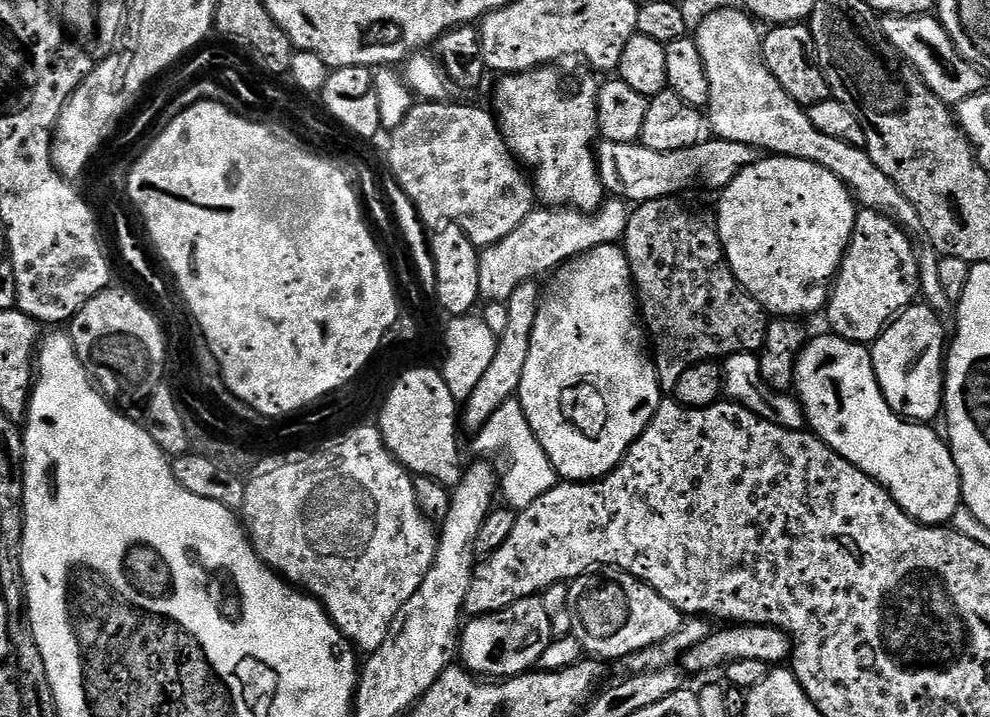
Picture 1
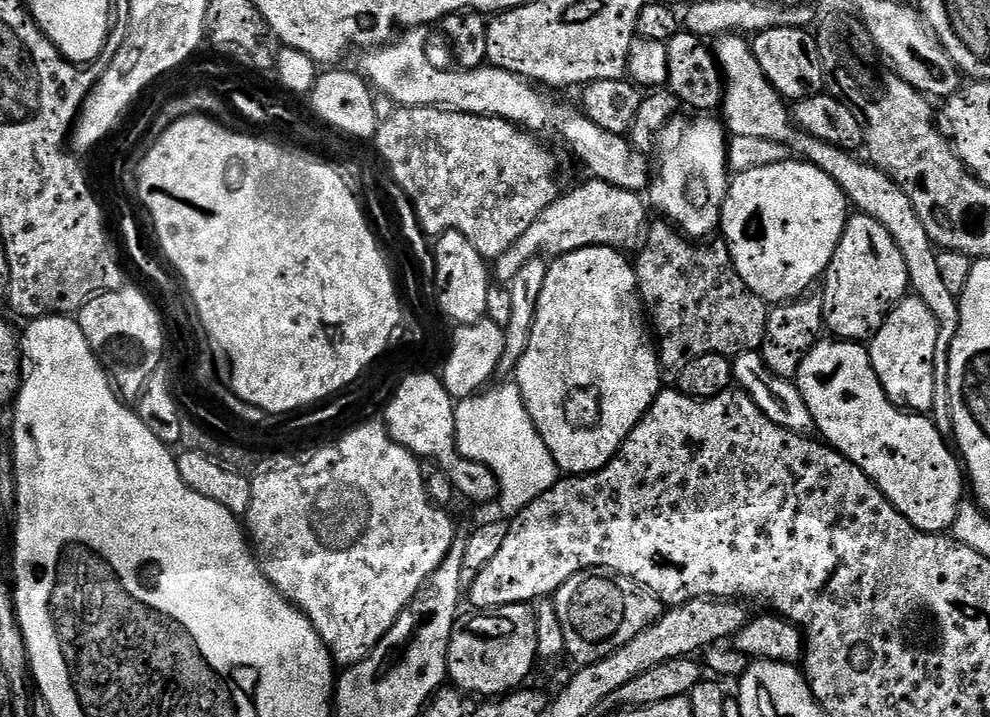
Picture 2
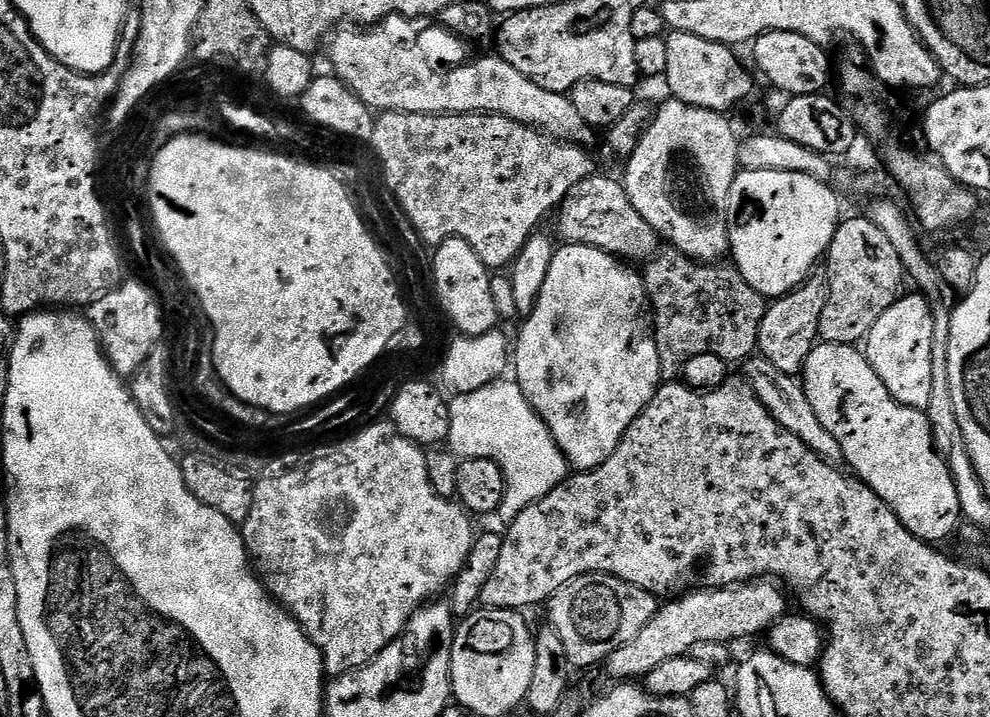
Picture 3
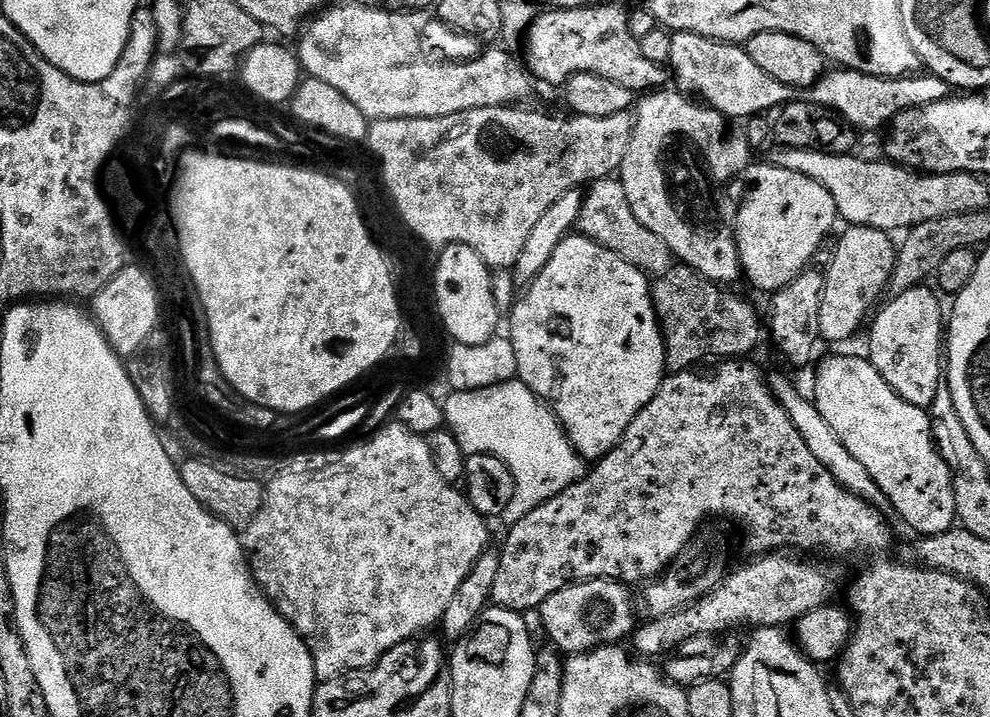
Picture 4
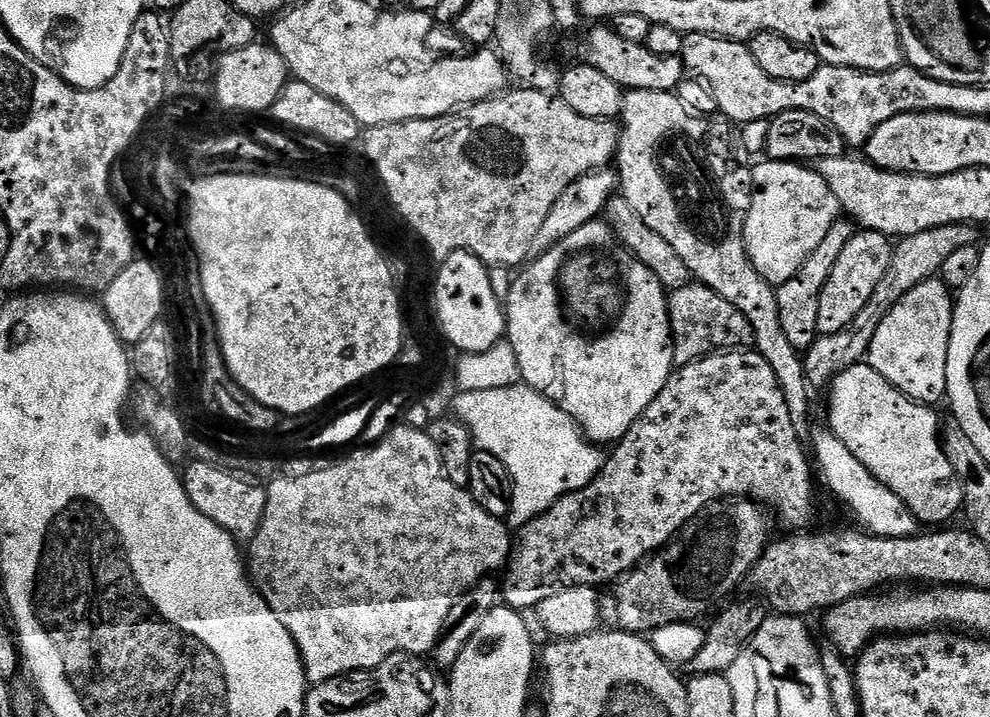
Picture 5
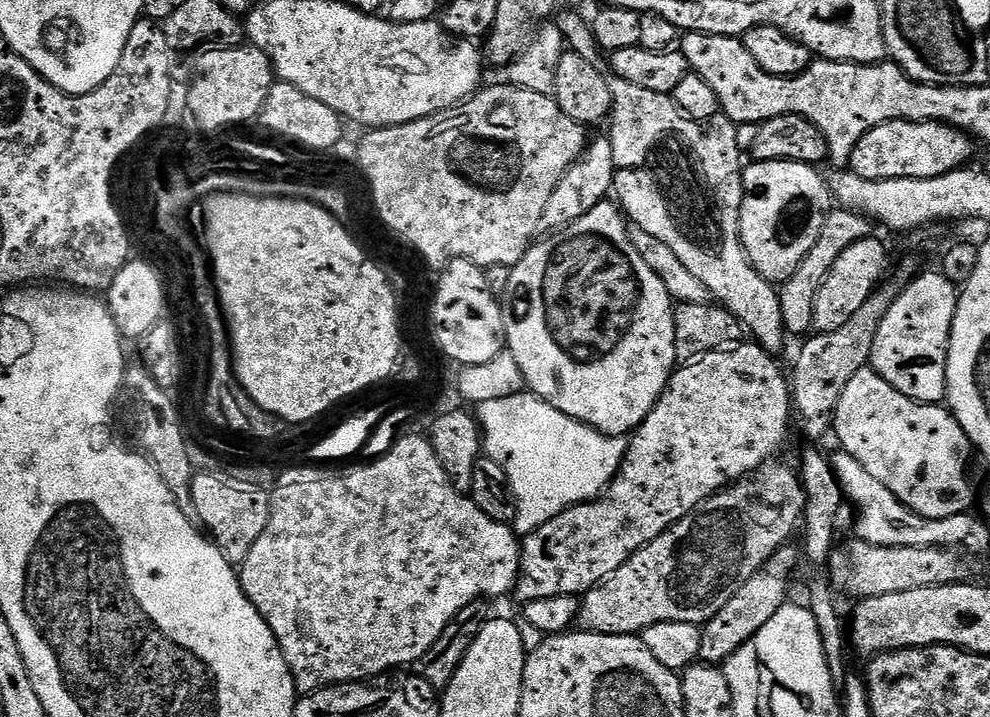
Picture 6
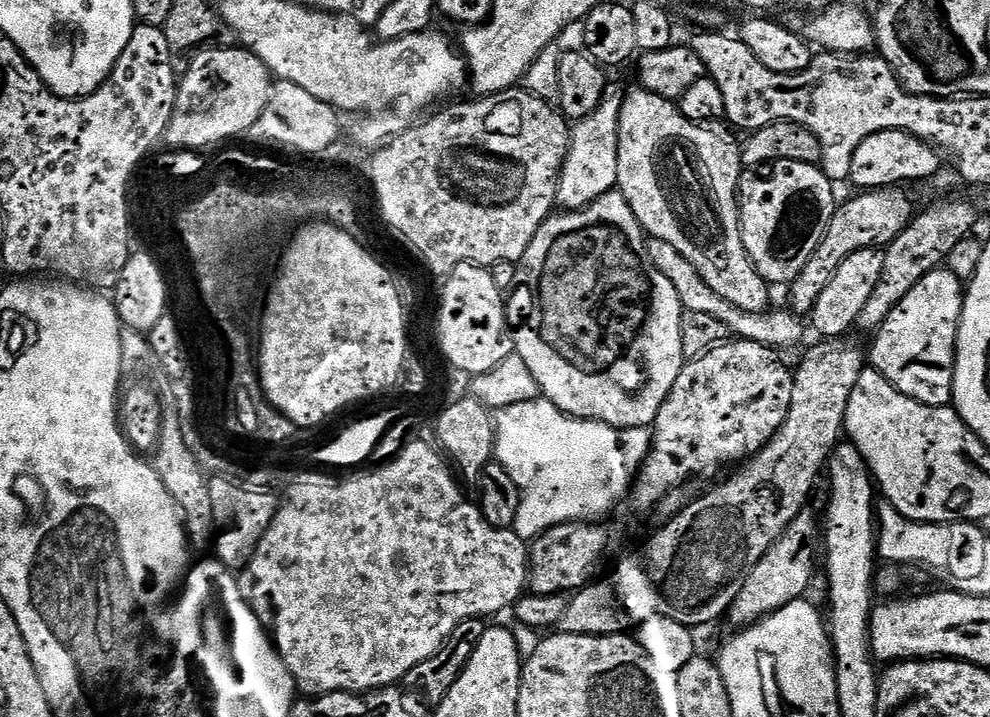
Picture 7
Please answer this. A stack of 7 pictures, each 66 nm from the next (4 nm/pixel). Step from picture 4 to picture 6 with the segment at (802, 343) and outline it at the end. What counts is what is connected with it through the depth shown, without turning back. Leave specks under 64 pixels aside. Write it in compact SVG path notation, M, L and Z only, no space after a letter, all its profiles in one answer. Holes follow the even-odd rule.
M839 206L833 207L829 212L828 217L822 222L822 230L818 234L814 246L810 246L810 254L806 254L806 258L802 258L798 270L794 270L794 274L790 274L790 278L783 281L778 288L784 331L789 337L804 338L813 331L814 302L818 298L818 290L822 286L822 282L826 282L828 271L834 266L834 262L838 262L842 250L854 246L854 242L873 235L873 232L873 221L862 215L861 212L851 212Z

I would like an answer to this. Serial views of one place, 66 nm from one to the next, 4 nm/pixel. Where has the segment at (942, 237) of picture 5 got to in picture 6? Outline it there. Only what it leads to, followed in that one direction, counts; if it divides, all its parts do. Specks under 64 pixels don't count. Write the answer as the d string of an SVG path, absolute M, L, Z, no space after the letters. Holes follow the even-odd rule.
M908 260L896 272L892 281L881 283L866 302L838 330L816 332L803 341L800 353L790 368L790 395L795 415L800 415L800 424L809 436L809 441L816 442L819 436L829 435L834 424L838 398L846 390L846 382L858 374L858 370L869 367L874 350L874 338L878 338L878 326L890 310L890 306L900 296L900 291L917 275L918 267Z

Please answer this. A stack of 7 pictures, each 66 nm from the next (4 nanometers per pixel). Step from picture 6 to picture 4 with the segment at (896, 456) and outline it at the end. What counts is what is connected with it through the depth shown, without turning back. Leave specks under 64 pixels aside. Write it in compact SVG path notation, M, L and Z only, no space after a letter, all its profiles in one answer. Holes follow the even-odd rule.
M832 356L829 360L822 361L823 359L821 359L819 361L819 364L821 364L820 369L816 372L816 393L814 393L818 410L822 414L822 418L826 418L826 422L830 422L834 434L838 434L838 438L842 438L842 446L846 446L846 450L850 450L850 454L854 454L854 458L858 458L858 462L862 462L862 466L866 466L866 471L870 474L870 478L874 478L874 482L880 487L882 494L886 494L890 508L893 508L914 531L920 532L916 534L926 537L949 532L957 523L956 507L954 506L954 486L952 485L950 470L946 466L946 462L942 462L942 458L936 453L936 443L932 441L931 415L925 409L914 406L902 399L888 385L886 378L882 378L882 374L878 374L878 370L872 365L871 359L861 356Z

